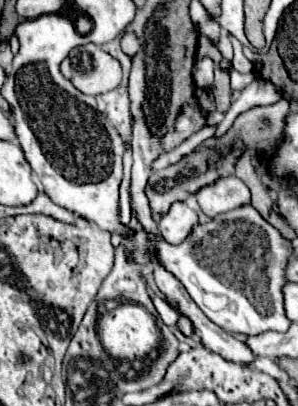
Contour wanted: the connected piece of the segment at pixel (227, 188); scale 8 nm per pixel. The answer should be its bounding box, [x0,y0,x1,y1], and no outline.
[196,177,250,217]

